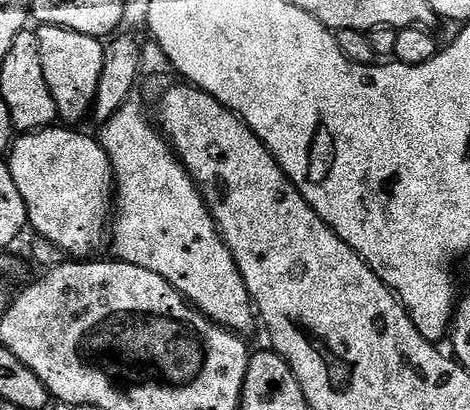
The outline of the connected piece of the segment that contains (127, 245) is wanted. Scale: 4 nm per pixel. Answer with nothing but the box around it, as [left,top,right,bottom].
[99,99,255,335]

